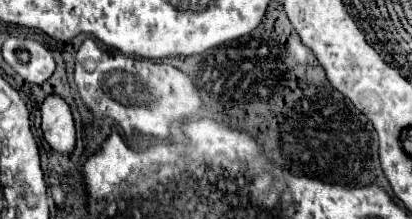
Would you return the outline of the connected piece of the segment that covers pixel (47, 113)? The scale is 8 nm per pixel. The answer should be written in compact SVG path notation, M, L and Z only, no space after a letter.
M47 95L41 103L43 137L53 151L71 153L75 147L75 125L69 105L59 95Z

